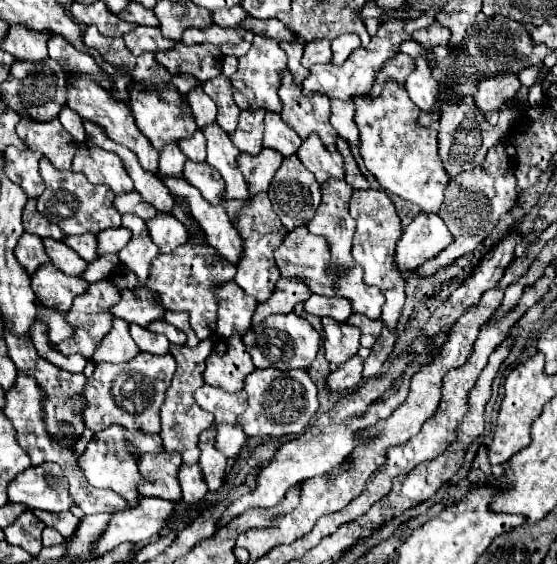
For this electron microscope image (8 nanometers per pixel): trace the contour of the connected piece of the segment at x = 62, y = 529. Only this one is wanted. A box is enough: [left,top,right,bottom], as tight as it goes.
[33,511,79,537]

